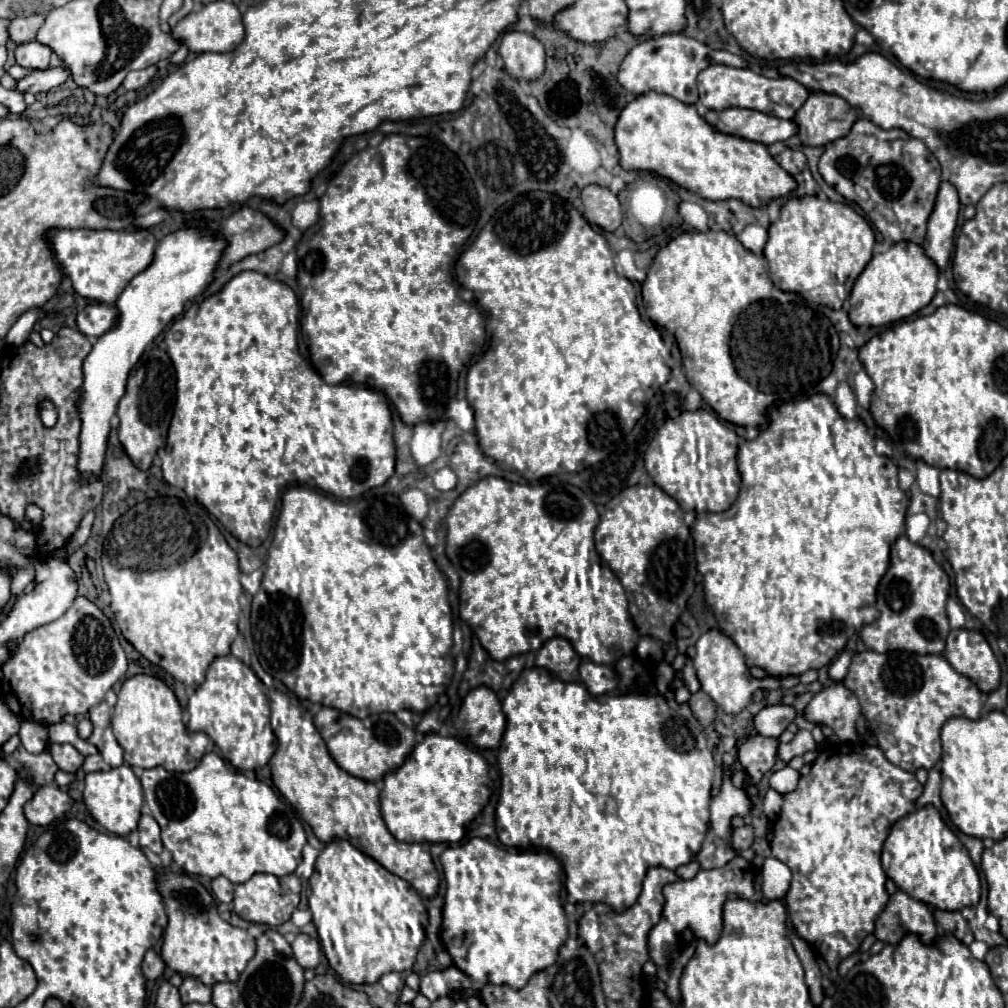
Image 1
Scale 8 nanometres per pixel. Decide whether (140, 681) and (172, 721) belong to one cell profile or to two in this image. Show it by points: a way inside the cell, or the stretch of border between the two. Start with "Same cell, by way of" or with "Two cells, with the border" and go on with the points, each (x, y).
Same cell, by way of (154, 724)

